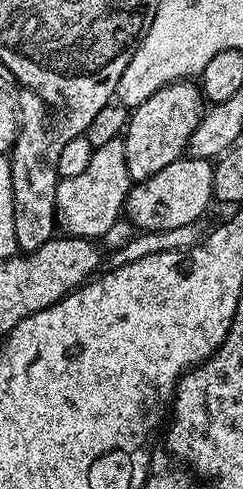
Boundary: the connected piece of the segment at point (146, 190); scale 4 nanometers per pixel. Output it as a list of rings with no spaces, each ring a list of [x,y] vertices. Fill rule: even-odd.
[[[184,157],[165,165],[148,179],[140,179],[128,190],[125,202],[125,215],[139,226],[143,233],[153,231],[175,231],[178,227],[187,227],[203,215],[207,202],[212,202],[212,168],[195,165],[190,157]]]

